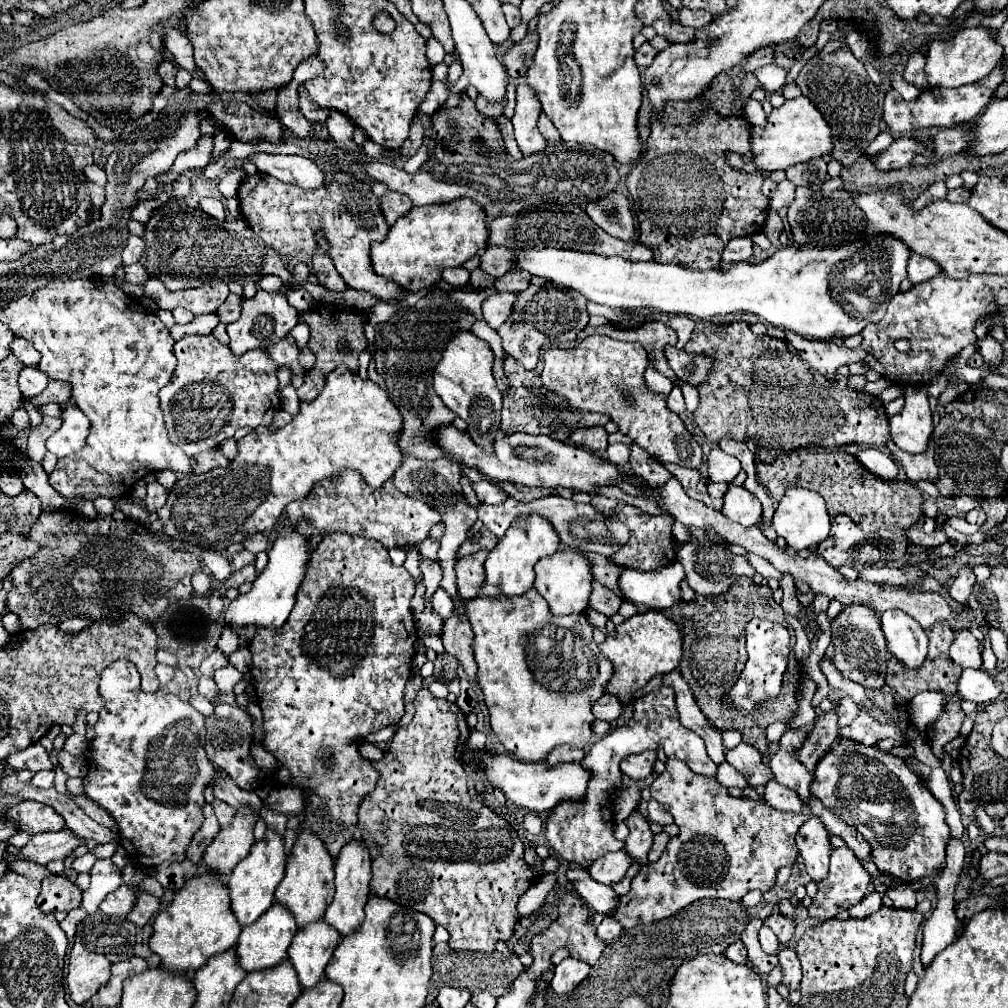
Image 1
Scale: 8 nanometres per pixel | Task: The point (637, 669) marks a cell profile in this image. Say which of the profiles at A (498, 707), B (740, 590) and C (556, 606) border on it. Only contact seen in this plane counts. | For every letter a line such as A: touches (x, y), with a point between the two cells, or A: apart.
A: touches (611, 662)
B: touches (682, 633)
C: apart

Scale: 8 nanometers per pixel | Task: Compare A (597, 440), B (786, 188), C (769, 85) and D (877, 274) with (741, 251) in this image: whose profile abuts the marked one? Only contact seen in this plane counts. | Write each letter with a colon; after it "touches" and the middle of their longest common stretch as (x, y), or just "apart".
A: apart
B: apart
C: apart
D: touches (739, 262)

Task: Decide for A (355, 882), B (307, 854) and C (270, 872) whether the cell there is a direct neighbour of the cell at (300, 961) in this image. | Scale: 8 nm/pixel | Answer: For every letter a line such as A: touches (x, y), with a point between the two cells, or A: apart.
A: touches (332, 927)
B: touches (310, 923)
C: apart

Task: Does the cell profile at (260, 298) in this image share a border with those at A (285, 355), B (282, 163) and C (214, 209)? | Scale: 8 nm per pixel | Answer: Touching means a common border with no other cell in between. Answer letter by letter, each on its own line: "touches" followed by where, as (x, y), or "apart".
A: touches (278, 340)
B: apart
C: apart

